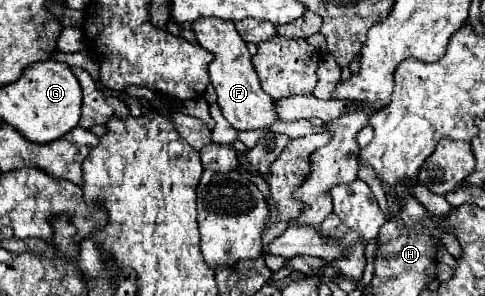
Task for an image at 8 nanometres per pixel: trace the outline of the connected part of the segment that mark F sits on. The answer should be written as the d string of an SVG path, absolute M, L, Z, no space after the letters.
M199 18L193 22L193 34L205 50L209 50L215 60L209 64L211 84L217 92L217 104L223 116L235 130L269 130L271 124L277 122L277 112L273 108L273 98L263 92L259 84L259 76L253 70L251 54L247 44L239 38L235 24L219 18Z

